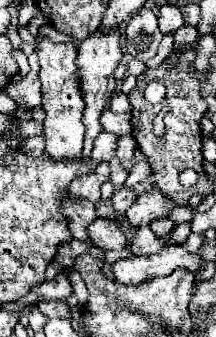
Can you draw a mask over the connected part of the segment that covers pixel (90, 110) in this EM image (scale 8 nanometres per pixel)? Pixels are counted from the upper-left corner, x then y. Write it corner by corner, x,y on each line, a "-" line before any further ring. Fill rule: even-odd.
95,31
89,39
81,41
81,45
79,45
77,67
79,67
79,73
81,73
81,95
83,95
83,101
85,101
83,125
87,127
83,159
91,157
93,141
103,131
103,127
99,123
99,117
105,111
105,107
109,105
109,99
113,97
115,85
117,85
117,81
113,77
113,71
117,69
121,57
123,57
123,53
121,53
121,45
119,45
119,31
109,31
109,35
101,35
101,31

